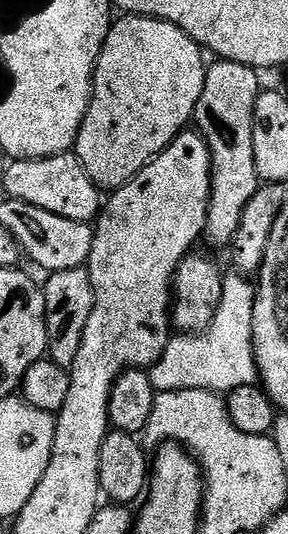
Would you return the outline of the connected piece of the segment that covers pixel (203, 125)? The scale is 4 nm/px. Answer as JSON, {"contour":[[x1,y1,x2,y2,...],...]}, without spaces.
{"contour":[[220,61,205,72,203,93,195,109,193,119,196,130,207,141,209,152,213,154,213,180,211,197,207,209,207,225,204,242,213,247,228,248,239,229,239,220,243,218,243,209,247,201,255,197,259,180,255,169,255,140,251,134,255,117,255,101,263,90,263,84,257,80,258,72,247,65,235,61]]}

